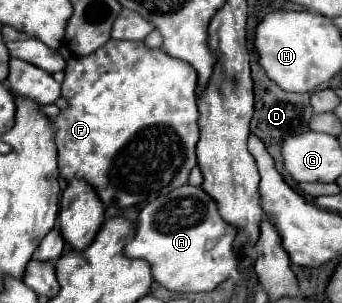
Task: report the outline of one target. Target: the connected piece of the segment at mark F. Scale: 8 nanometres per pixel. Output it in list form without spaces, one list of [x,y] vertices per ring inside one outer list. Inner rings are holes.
[[[111,39],[103,47],[99,47],[99,51],[95,51],[95,53],[91,53],[87,57],[71,57],[67,61],[65,81],[61,85],[61,95],[69,101],[69,107],[63,109],[53,119],[53,125],[57,127],[55,143],[57,143],[57,149],[59,149],[59,171],[61,171],[61,177],[67,179],[67,181],[73,179],[73,177],[87,179],[87,183],[91,183],[95,187],[95,191],[99,193],[101,201],[107,207],[137,205],[137,203],[143,203],[143,201],[157,199],[159,195],[167,195],[167,191],[173,191],[175,187],[181,187],[183,183],[187,183],[189,171],[197,165],[195,145],[197,145],[197,139],[199,139],[199,129],[197,129],[199,111],[197,111],[197,103],[195,103],[195,89],[197,89],[197,73],[195,73],[195,69],[191,69],[191,65],[187,61],[181,61],[181,59],[175,59],[171,55],[165,55],[163,49],[151,49],[143,41],[115,41],[115,39]]]

